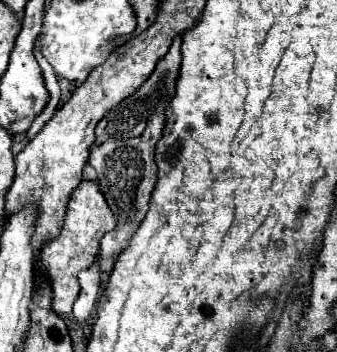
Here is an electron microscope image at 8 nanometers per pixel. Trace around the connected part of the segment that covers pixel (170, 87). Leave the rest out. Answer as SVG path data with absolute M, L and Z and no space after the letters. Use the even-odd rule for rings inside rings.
M168 50L168 54L158 60L154 72L150 74L150 78L132 94L128 96L126 100L122 100L116 108L112 108L96 126L96 142L102 144L106 140L114 140L114 138L120 138L120 140L126 140L126 138L134 138L134 136L140 136L140 132L144 132L152 112L156 112L158 104L168 104L174 94L176 94L176 80L178 80L178 72L180 72L180 50Z

